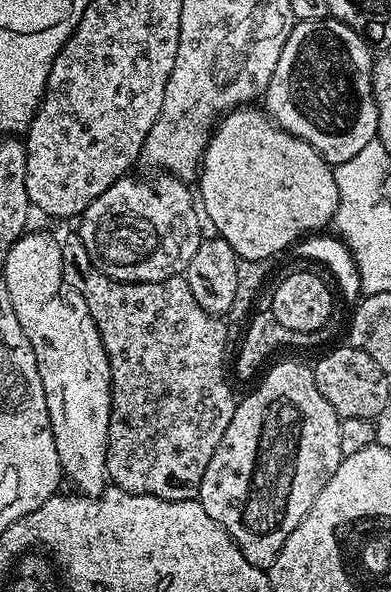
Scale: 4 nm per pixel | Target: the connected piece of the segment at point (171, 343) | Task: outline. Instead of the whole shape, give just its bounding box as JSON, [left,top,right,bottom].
[61,231,237,501]

